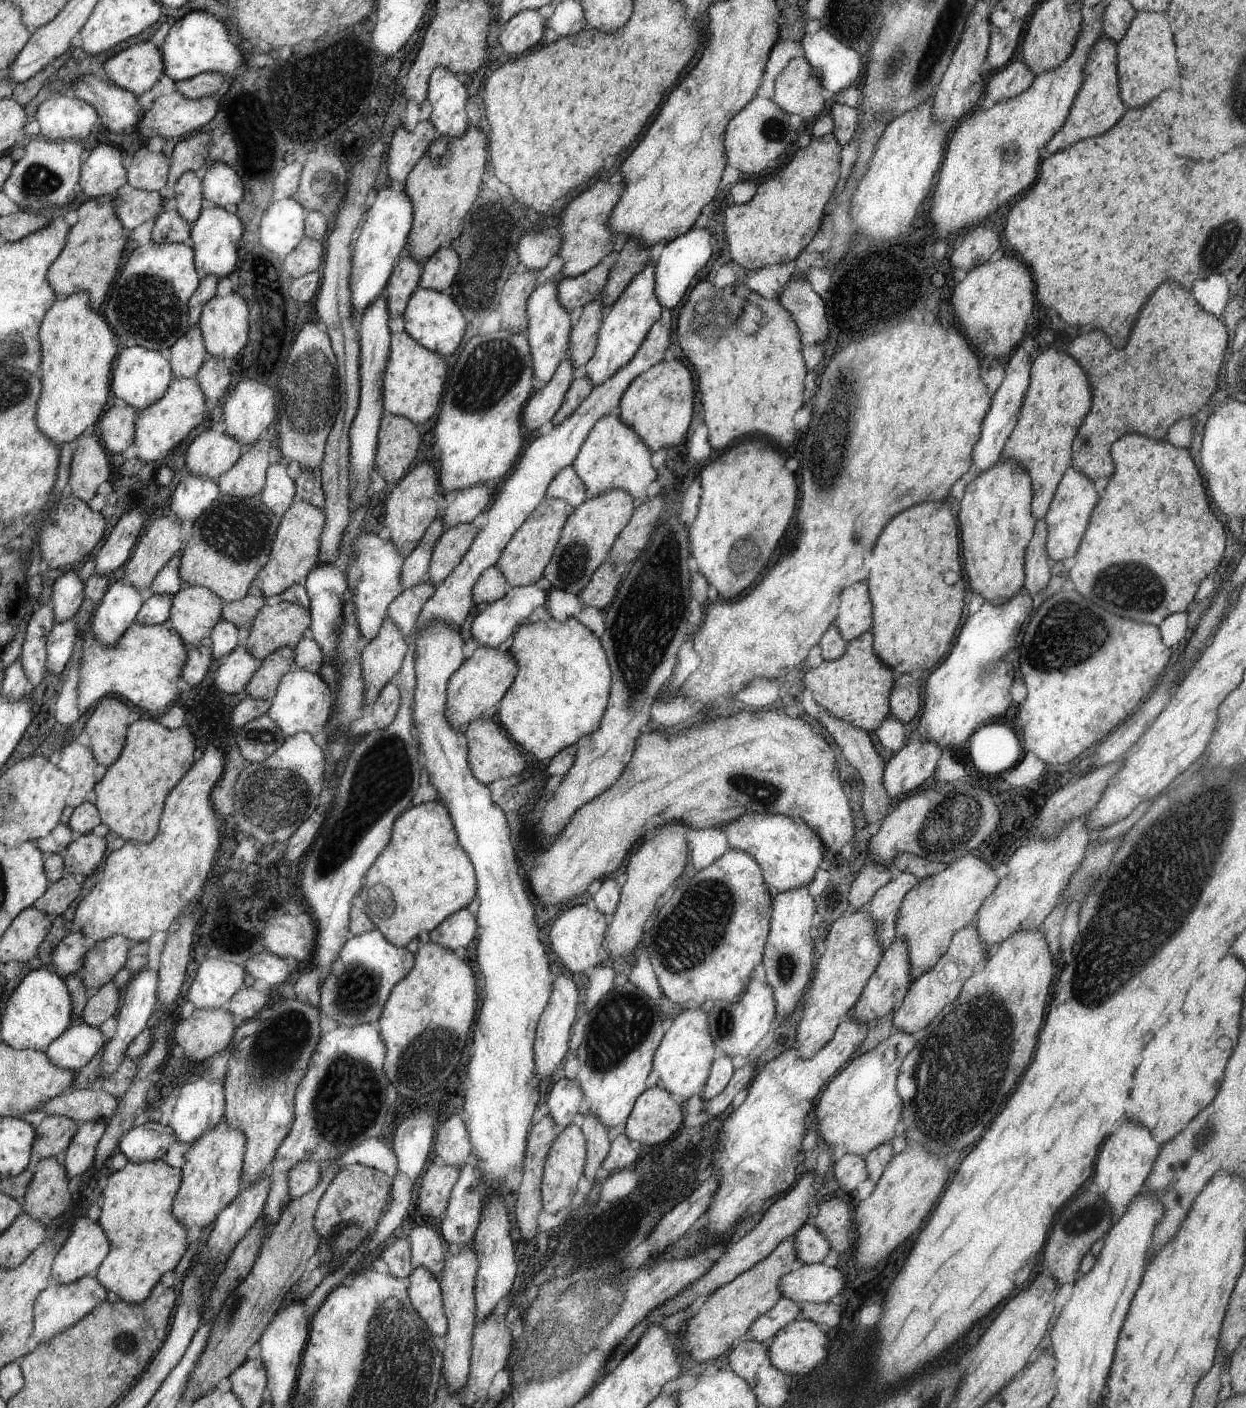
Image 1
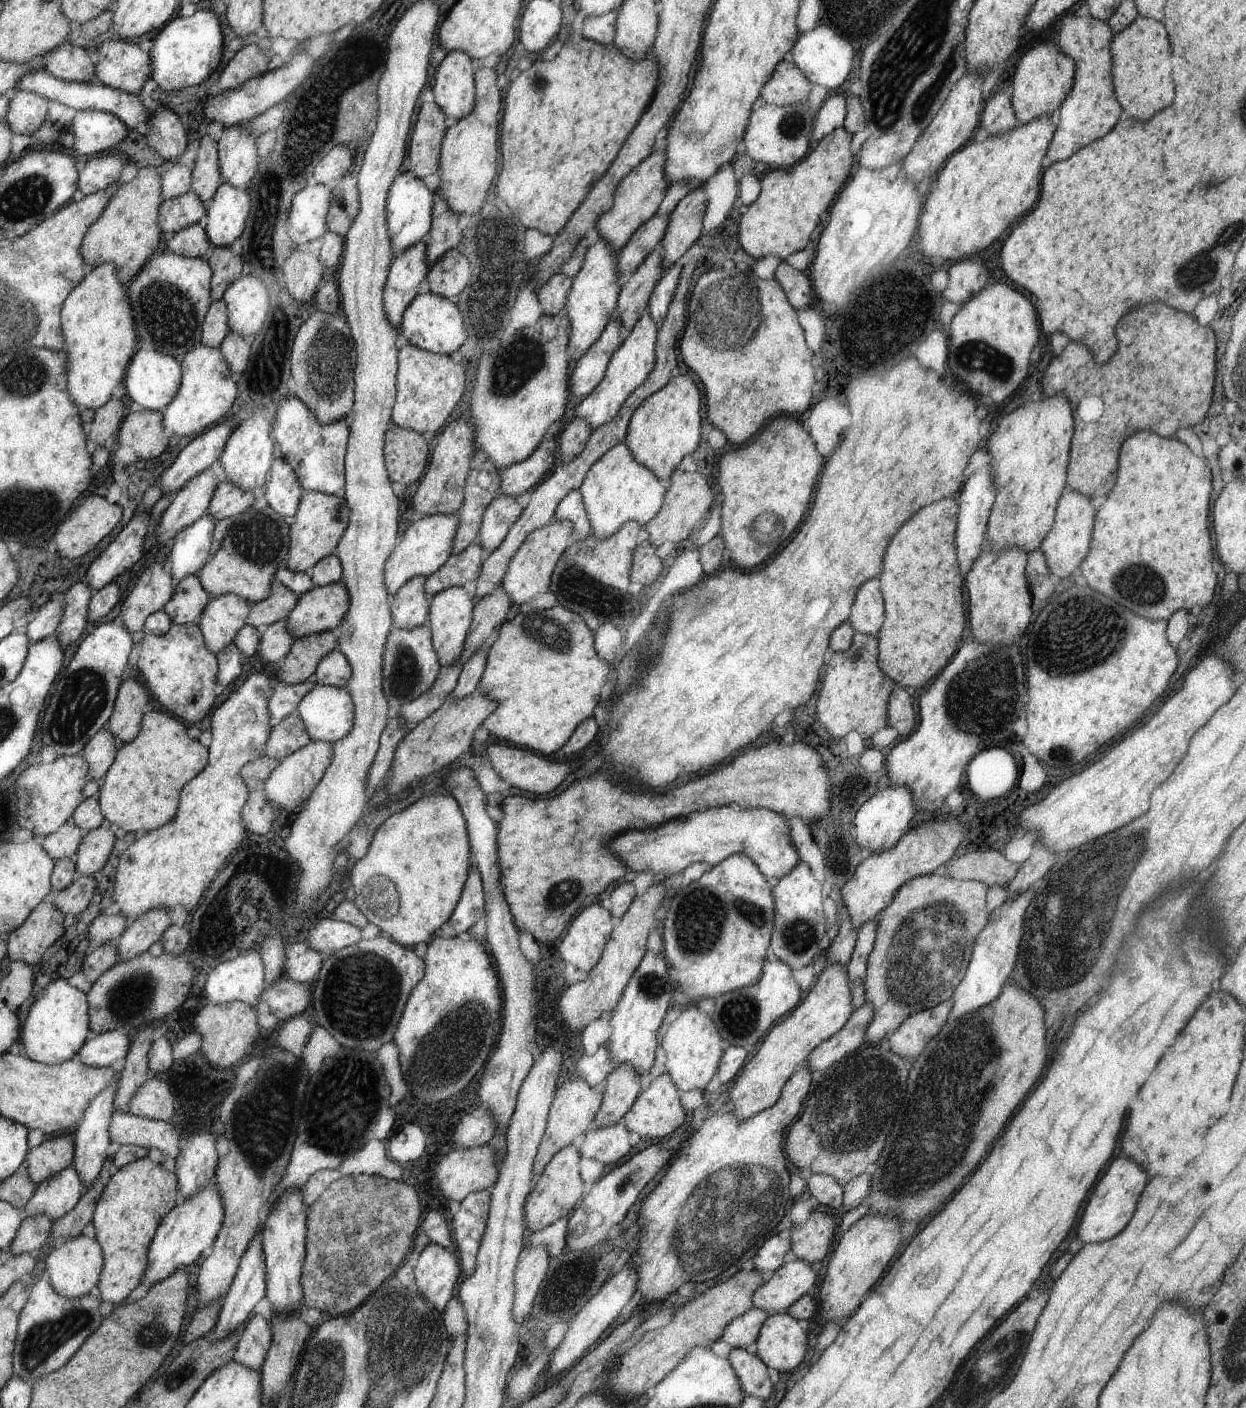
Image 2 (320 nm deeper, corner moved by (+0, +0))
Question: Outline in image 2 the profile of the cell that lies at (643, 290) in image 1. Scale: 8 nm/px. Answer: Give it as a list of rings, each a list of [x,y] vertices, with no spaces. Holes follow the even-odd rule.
[[[646,310],[631,330],[630,336],[625,338],[621,347],[614,354],[602,382],[593,390],[592,394],[578,404],[575,416],[586,420],[593,431],[616,419],[629,400],[629,396],[641,384],[644,384],[651,373],[654,372],[657,360],[656,344],[658,331],[660,331],[660,328],[658,328],[649,311]]]

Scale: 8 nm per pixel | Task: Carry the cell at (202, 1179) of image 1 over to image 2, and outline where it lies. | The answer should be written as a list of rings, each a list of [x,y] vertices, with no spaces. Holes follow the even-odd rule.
[[[213,1186],[206,1187],[204,1191],[198,1192],[192,1198],[186,1199],[180,1206],[175,1206],[165,1216],[160,1227],[154,1235],[153,1242],[149,1244],[148,1267],[138,1285],[138,1292],[150,1290],[154,1285],[174,1275],[178,1266],[192,1264],[206,1248],[212,1246],[220,1234],[222,1221],[225,1218],[224,1201]]]

